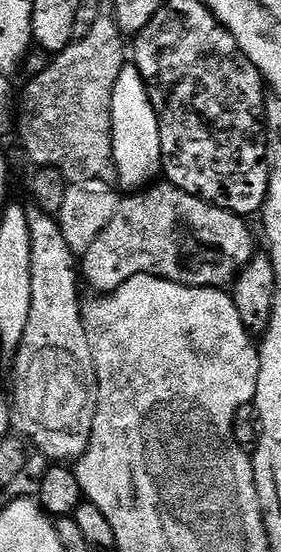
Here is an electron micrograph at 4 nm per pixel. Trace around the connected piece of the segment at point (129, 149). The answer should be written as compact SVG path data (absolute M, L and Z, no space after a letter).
M134 63L124 64L121 75L117 75L117 87L113 87L113 159L114 180L119 181L121 188L127 189L123 191L142 191L163 171L163 148L157 115Z

